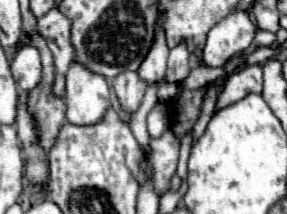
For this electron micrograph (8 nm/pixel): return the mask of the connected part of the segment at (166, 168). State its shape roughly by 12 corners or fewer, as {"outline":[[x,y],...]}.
{"outline":[[172,131],[150,139],[158,195],[170,189],[180,143]]}

